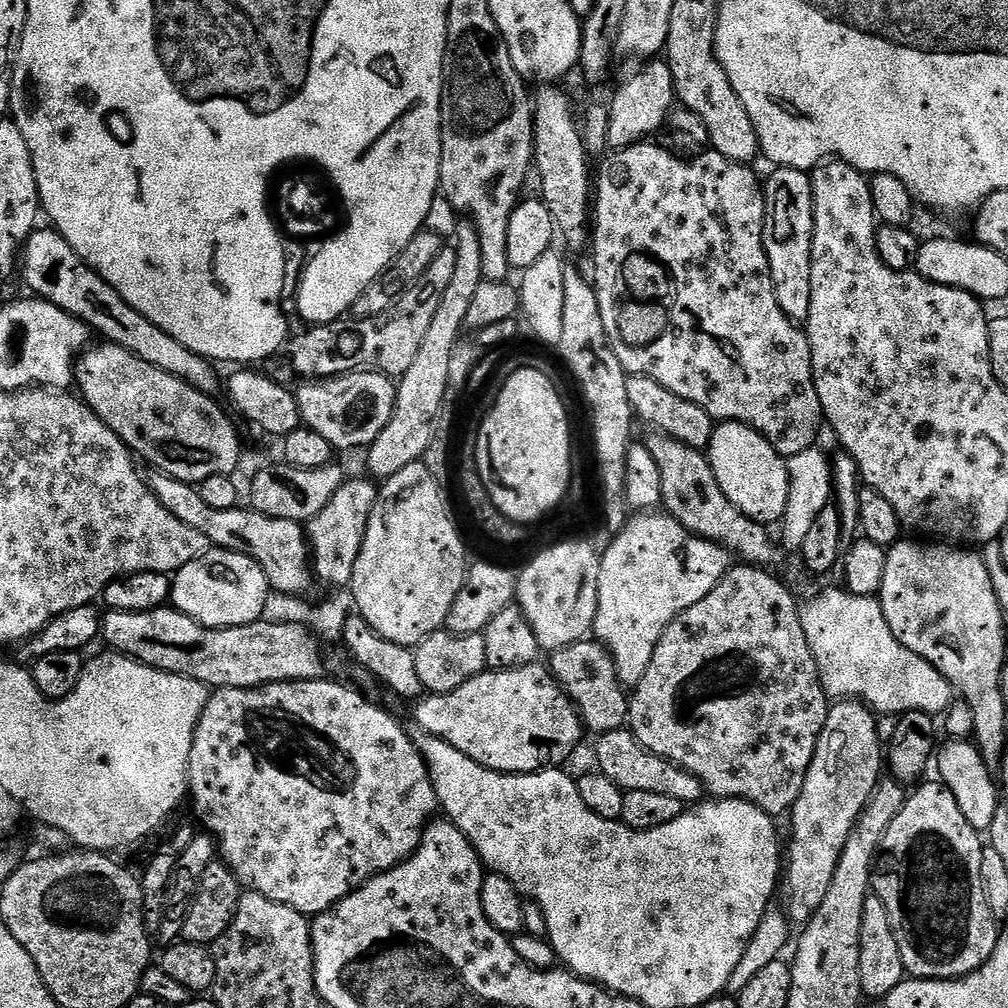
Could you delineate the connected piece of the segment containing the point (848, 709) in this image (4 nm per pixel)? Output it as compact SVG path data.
M842 700L833 703L828 709L826 726L818 738L810 770L806 770L806 782L798 802L792 808L792 841L786 844L786 863L782 868L782 907L784 915L793 925L803 926L811 922L816 911L826 902L826 893L830 891L830 882L834 882L834 870L854 826L860 821L864 807L876 792L876 785L881 783L880 767L886 764L886 756L876 729L877 717L867 704L859 700Z

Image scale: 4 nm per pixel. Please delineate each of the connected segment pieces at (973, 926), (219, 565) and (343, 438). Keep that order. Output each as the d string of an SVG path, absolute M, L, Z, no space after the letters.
M941 782L923 784L921 783L915 789L917 792L913 796L911 793L905 799L898 818L894 818L894 822L890 822L890 830L886 830L882 851L877 855L872 870L870 888L875 896L882 898L882 902L886 906L886 914L890 914L890 926L894 926L894 938L898 942L898 950L902 950L902 962L905 969L913 977L922 980L959 980L963 976L969 976L972 972L977 972L992 957L996 949L996 943L1000 940L1001 929L998 927L997 920L990 914L990 906L986 906L986 894L982 890L982 854L986 844L981 833L966 820L961 807L955 801L954 794L950 792L945 784Z
M209 550L202 558L179 568L171 581L171 607L207 628L246 626L265 615L270 585L262 566L244 552Z
M361 370L342 376L317 378L304 382L295 389L296 401L303 427L314 430L330 442L333 449L367 449L386 430L386 422L394 414L396 384L383 372Z

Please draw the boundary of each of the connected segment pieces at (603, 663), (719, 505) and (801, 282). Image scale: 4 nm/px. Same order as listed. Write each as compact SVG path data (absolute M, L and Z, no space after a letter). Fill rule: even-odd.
M585 638L551 653L550 660L552 676L572 699L572 705L579 712L583 727L587 731L589 728L593 737L599 738L602 734L625 727L630 696L618 678L612 655L603 644L595 639Z
M652 434L649 437L646 443L650 454L654 454L654 462L658 462L662 477L663 511L700 539L726 548L737 557L740 555L745 565L772 566L768 564L775 562L776 548L768 537L769 529L746 518L746 514L739 512L734 502L722 494L722 486L718 486L718 478L714 478L707 455L697 448L688 448L682 442L671 440L669 436Z
M776 168L769 174L768 180L763 185L764 189L764 245L766 246L766 258L770 262L770 274L774 282L774 294L778 298L778 306L782 306L784 313L791 320L797 322L807 321L810 314L810 258L812 257L812 235L814 234L814 198L812 197L812 177L809 173L793 168Z

